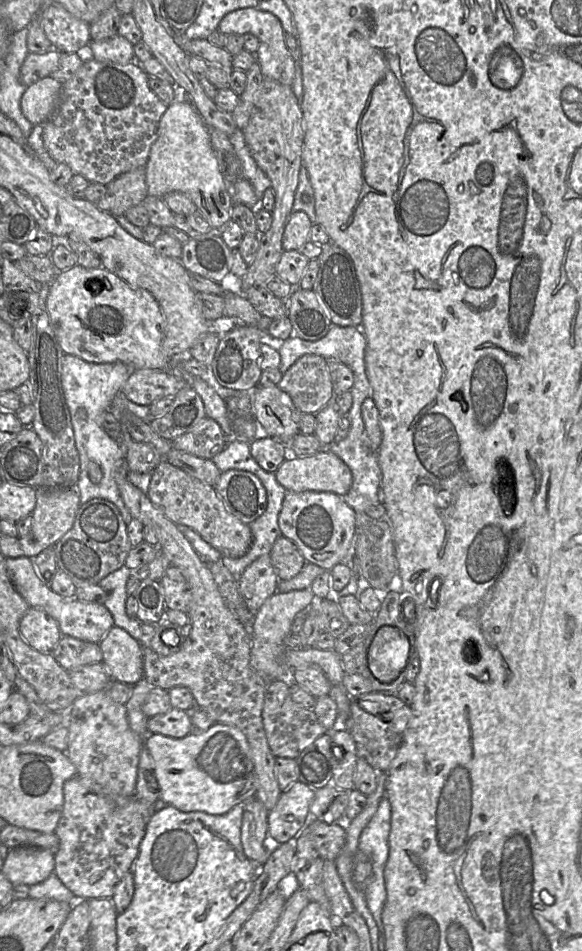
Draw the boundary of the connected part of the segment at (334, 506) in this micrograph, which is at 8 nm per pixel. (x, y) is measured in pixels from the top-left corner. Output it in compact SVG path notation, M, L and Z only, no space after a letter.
M287 491L278 519L281 535L296 544L306 562L330 571L339 563L348 563L353 557L354 534L357 528L357 514L344 501L343 496L331 492Z

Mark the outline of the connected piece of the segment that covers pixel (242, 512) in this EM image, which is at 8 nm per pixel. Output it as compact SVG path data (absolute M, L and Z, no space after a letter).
M224 471L214 488L226 509L247 525L256 521L267 508L266 489L250 472Z

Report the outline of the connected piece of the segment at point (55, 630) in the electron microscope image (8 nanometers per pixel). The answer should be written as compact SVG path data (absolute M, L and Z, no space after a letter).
M33 607L20 619L19 632L31 648L42 653L52 653L62 637L56 620L43 609Z

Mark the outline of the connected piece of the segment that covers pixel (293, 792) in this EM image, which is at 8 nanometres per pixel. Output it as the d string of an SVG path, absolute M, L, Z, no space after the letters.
M295 782L281 791L278 802L268 814L268 835L277 843L285 843L302 831L310 821L310 805L316 790Z

